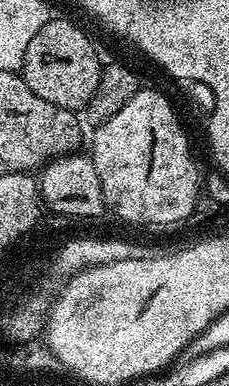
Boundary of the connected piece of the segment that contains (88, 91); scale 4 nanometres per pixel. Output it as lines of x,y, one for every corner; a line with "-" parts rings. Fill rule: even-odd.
50,18
44,26
40,26
40,30
36,30
36,38
28,42
20,75
28,82
32,94
40,94
44,102
52,102
52,106
61,108
82,110
96,94
103,67
103,61
98,61
93,42
72,21

